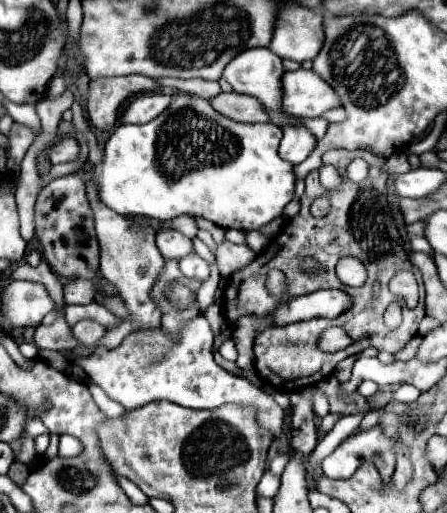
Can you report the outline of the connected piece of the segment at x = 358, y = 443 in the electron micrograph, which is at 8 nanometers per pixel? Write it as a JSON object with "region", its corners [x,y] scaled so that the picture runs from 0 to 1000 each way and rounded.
{"region":[[[848,832],[772,856],[736,891],[723,895],[723,926],[740,934],[776,934],[794,922],[808,895],[839,903],[839,910],[861,922],[879,914],[870,856],[852,844]]]}

